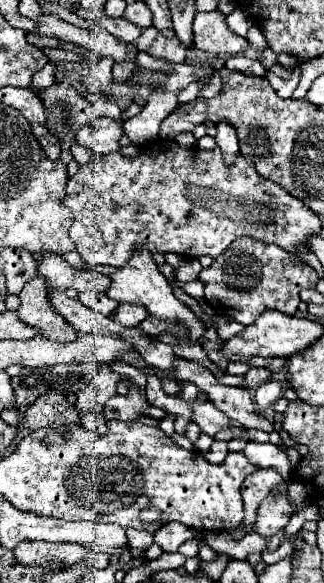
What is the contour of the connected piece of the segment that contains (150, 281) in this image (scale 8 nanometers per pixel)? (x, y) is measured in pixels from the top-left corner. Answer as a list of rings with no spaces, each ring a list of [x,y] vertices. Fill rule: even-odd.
[[[146,249],[136,251],[134,259],[128,265],[120,267],[118,271],[114,271],[110,277],[112,277],[112,285],[108,289],[108,295],[112,299],[116,299],[116,301],[132,301],[132,303],[144,305],[151,315],[182,325],[188,331],[188,339],[190,341],[196,341],[196,339],[200,339],[206,333],[208,327],[204,327],[204,323],[196,317],[196,313],[188,305],[184,305],[180,299],[174,297],[168,279],[158,271],[158,265],[152,259],[150,251],[146,251]]]

